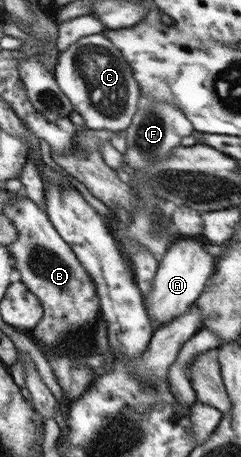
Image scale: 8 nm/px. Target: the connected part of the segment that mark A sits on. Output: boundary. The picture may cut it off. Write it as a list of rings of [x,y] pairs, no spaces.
[[[181,237],[175,240],[158,262],[152,277],[151,289],[144,297],[144,306],[152,325],[165,326],[177,315],[183,315],[195,305],[194,301],[203,293],[216,269],[216,259],[205,250],[209,244],[201,237]]]

